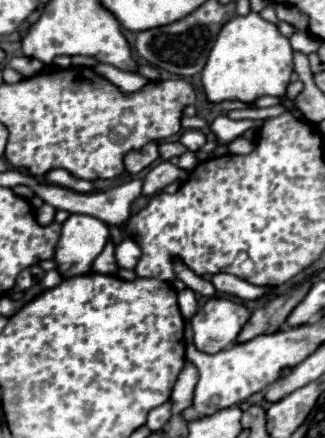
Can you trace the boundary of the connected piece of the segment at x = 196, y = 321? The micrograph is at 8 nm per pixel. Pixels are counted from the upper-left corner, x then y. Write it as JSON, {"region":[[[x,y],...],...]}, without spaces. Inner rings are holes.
{"region":[[[212,297],[190,319],[194,329],[194,345],[202,353],[218,353],[234,343],[250,311],[236,301]]]}

